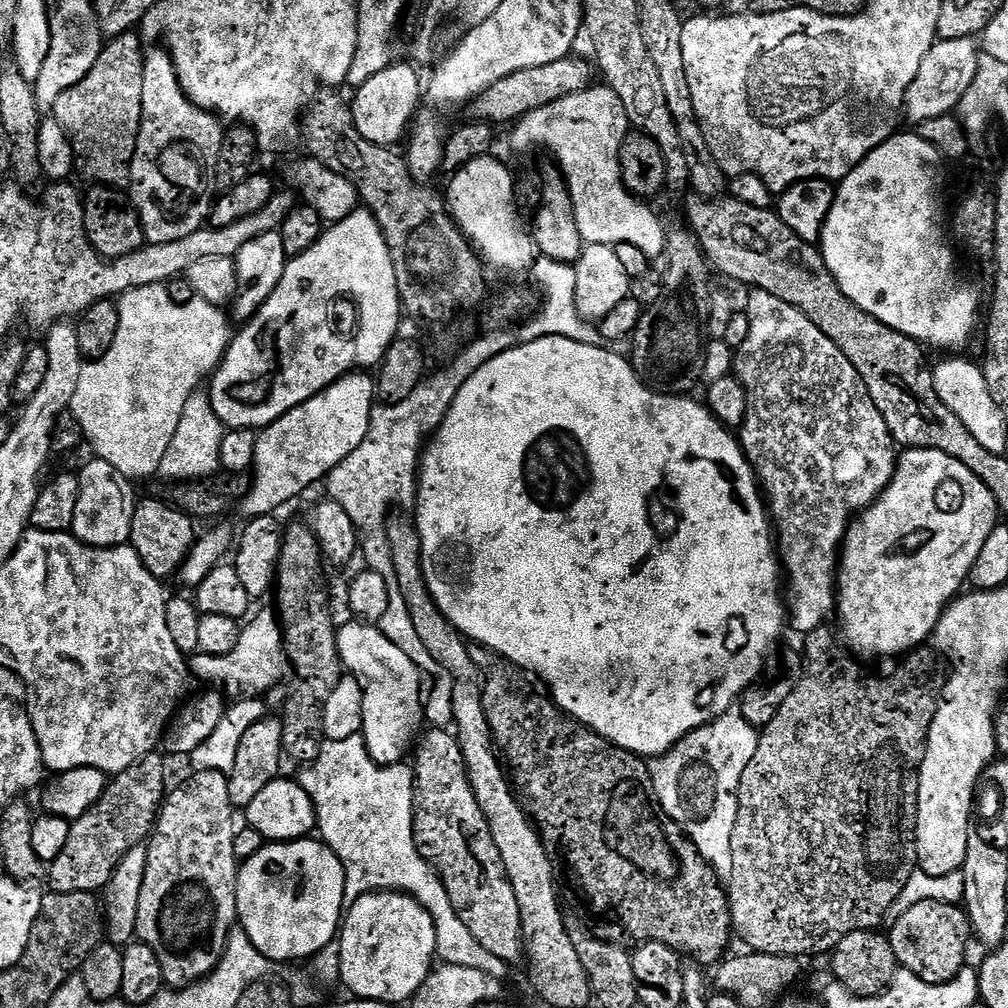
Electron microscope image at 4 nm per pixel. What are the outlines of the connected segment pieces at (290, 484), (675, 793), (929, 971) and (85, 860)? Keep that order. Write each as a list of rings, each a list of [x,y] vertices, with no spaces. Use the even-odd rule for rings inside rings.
[[[349,374],[335,380],[324,392],[282,414],[256,438],[256,462],[252,489],[242,501],[245,517],[279,513],[283,504],[323,481],[366,438],[377,399],[376,382],[368,374]]]
[[[734,707],[714,722],[686,734],[667,754],[655,757],[650,764],[652,780],[656,784],[656,800],[685,836],[696,844],[704,860],[722,880],[727,880],[732,874],[730,830],[736,812],[736,783],[742,780],[742,774],[746,774],[746,766],[750,766],[750,758],[754,758],[759,741],[758,729],[743,717],[739,707]]]
[[[921,901],[891,923],[888,941],[897,963],[932,985],[955,979],[965,964],[966,946],[972,940],[970,920],[963,907],[939,901]]]
[[[149,754],[107,781],[101,797],[88,812],[71,821],[70,838],[62,854],[47,865],[46,881],[53,892],[99,893],[111,881],[115,868],[130,850],[143,845],[152,835],[160,805],[164,803],[163,755]]]

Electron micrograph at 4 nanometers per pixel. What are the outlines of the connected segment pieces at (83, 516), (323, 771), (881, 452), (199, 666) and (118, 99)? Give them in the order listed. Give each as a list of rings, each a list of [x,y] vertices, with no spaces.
[[[89,459],[90,462],[78,472],[80,489],[78,490],[78,506],[74,506],[74,522],[70,532],[76,539],[91,548],[119,548],[130,541],[130,526],[134,518],[134,510],[138,503],[138,495],[133,481],[128,480],[110,462]]]
[[[362,735],[343,738],[342,741],[329,740],[321,746],[321,753],[315,763],[299,769],[298,782],[310,794],[312,804],[316,807],[316,828],[318,836],[333,854],[338,857],[346,874],[346,890],[344,903],[350,906],[358,902],[360,896],[367,892],[403,892],[414,896],[432,916],[436,927],[436,954],[444,964],[464,966],[473,970],[482,970],[486,976],[494,981],[507,981],[510,965],[505,960],[494,958],[480,943],[466,930],[466,922],[458,918],[454,906],[450,902],[450,894],[446,894],[446,886],[441,882],[435,868],[422,858],[416,845],[416,778],[407,763],[382,766],[372,760]]]
[[[752,290],[749,293],[746,311],[750,320],[750,334],[734,356],[734,375],[748,391],[748,413],[746,422],[738,430],[738,439],[749,462],[752,463],[757,481],[762,485],[766,507],[774,525],[774,540],[778,545],[778,555],[786,573],[786,588],[790,593],[786,600],[786,608],[790,613],[791,631],[793,628],[796,632],[807,634],[829,623],[828,615],[831,617],[834,612],[838,553],[844,543],[844,535],[848,533],[848,526],[854,514],[865,512],[871,504],[876,503],[884,493],[884,487],[892,481],[892,475],[896,472],[898,452],[878,406],[872,401],[872,396],[866,390],[858,370],[854,370],[850,358],[846,358],[846,354],[842,354],[842,350],[838,350],[838,346],[830,342],[830,338],[826,338],[826,334],[822,334],[822,330],[818,330],[818,326],[814,326],[814,322],[810,322],[806,314],[802,314],[802,310],[782,302],[782,298],[774,298],[774,294],[766,294],[759,290]]]
[[[260,612],[256,617],[253,615],[241,627],[238,646],[234,646],[230,654],[225,656],[193,655],[190,660],[191,675],[195,679],[197,676],[198,679],[205,680],[208,683],[205,685],[223,690],[229,697],[232,695],[232,698],[260,698],[265,695],[263,692],[278,687],[283,682],[284,675],[289,675],[290,661],[281,621],[277,613],[272,612]]]
[[[131,32],[111,37],[100,50],[98,61],[81,82],[61,95],[51,110],[51,115],[68,132],[74,148],[76,172],[92,184],[105,184],[117,190],[131,181],[132,160],[137,150],[138,134],[142,116],[142,70],[144,69],[144,46],[141,37]]]

